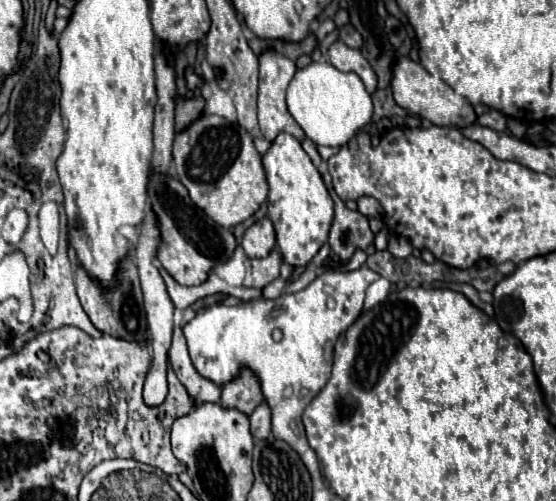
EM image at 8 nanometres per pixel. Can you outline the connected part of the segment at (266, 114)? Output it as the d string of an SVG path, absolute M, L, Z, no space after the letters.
M266 52L260 56L260 90L258 90L258 122L260 122L260 130L264 134L264 138L268 142L274 142L276 136L280 132L288 132L292 134L298 142L302 142L306 136L302 132L302 128L298 128L298 122L290 116L288 108L286 108L286 88L290 84L290 80L296 74L296 64L288 58L284 58L282 54L276 52Z

